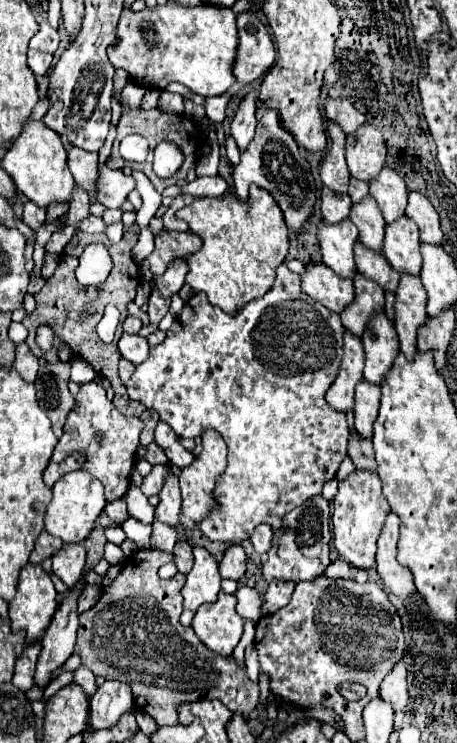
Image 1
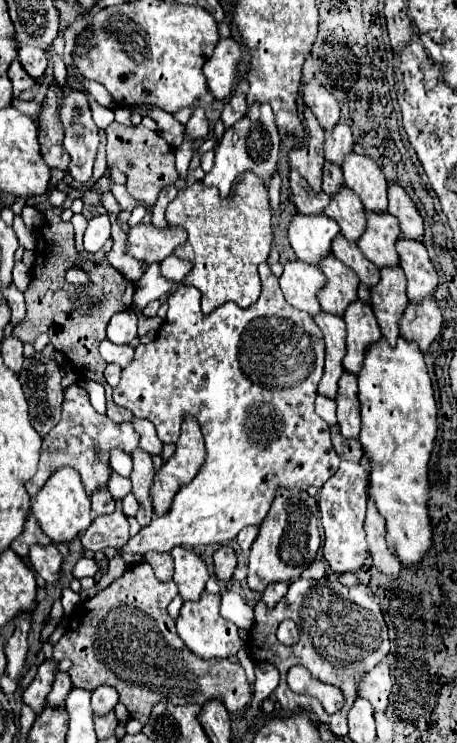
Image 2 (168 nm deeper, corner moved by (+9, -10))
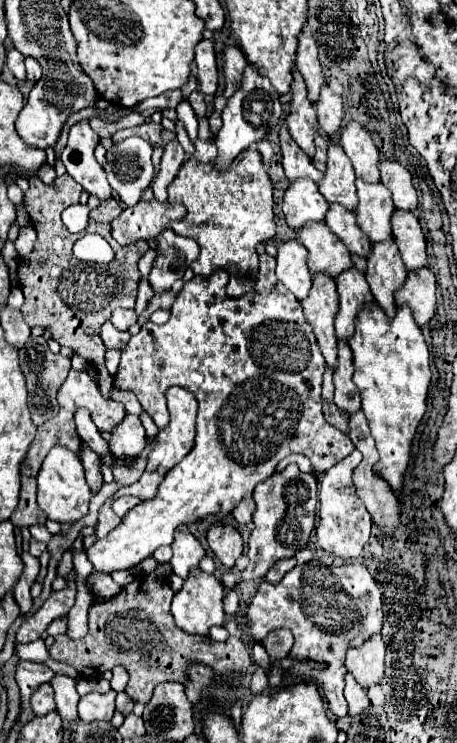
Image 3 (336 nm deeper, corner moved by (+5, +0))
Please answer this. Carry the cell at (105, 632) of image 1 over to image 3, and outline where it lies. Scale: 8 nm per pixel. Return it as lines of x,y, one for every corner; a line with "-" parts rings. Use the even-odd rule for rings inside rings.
169,563
157,565
151,573
137,575
129,585
121,587
121,591
109,601
93,603
89,609
87,635
81,639
57,635
53,645
49,647
51,659
75,667
79,675
87,679
99,677
105,669
121,665
129,673
127,695
143,705
149,703
153,689
159,683
187,683
187,669
195,663
211,667
217,675
245,673
245,669
251,667
253,659
241,639
229,637
227,643
217,643
189,635
175,625
171,615
171,599
175,591
167,583
171,571
173,569

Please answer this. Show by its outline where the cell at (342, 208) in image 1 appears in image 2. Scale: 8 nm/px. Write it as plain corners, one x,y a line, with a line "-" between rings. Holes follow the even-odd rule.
289,171
289,185
293,191
293,203
299,211
303,213
323,213
323,209
329,203
329,197
325,193
315,193
309,183
305,183
305,179
297,173
297,171

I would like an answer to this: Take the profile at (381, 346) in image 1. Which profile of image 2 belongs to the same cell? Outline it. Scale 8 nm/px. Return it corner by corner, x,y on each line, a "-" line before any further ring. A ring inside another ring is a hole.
355,299
353,303
349,303
347,311
343,313
343,321
347,323
347,337
345,337
347,351
343,357
343,367
357,375
363,365
365,349
373,341
381,339
381,331
371,305
361,299

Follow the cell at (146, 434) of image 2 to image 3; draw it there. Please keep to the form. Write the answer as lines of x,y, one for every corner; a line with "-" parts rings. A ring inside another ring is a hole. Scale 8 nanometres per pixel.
113,391
113,399
115,401
121,401
127,409
127,413
133,413
133,415
141,415
143,413
143,407
141,403
137,401
137,397
133,393
127,393
127,391

